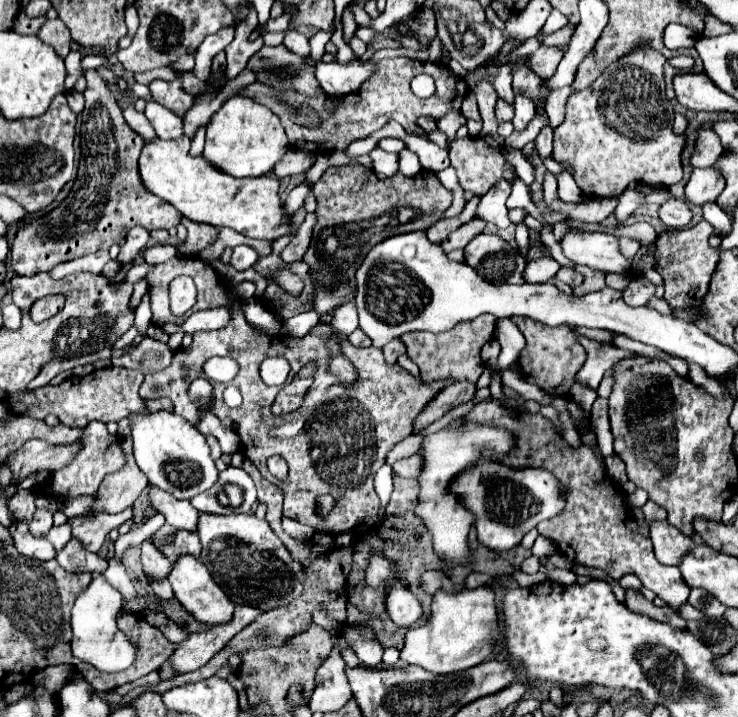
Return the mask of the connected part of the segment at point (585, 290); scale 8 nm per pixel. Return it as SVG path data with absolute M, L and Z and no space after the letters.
M575 265L575 270L578 270L580 274L584 274L584 282L574 288L576 296L586 296L590 292L606 288L606 282L604 282L606 274L604 272L596 272L596 270L592 270L592 268L584 265Z

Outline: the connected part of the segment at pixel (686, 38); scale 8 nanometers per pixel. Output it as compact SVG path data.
M670 24L664 32L664 46L670 50L676 48L692 48L698 40L698 34L694 34L692 30L688 30L682 24Z

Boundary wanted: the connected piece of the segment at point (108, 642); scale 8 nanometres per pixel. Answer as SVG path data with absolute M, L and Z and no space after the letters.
M96 576L92 584L78 596L71 610L71 628L74 632L72 650L74 656L82 662L92 664L94 668L104 668L104 672L122 672L130 668L136 660L136 646L116 628L116 614L122 608L122 594L112 588L104 576Z

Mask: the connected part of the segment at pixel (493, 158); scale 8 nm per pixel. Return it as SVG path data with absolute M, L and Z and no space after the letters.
M480 136L456 138L450 146L450 162L458 170L460 186L476 196L484 196L498 180L512 180L516 174L502 154L488 148Z

